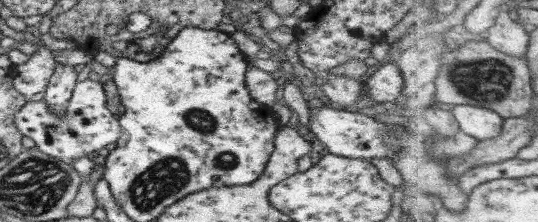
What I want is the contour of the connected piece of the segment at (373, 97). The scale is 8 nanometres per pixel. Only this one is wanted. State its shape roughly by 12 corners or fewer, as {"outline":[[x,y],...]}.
{"outline":[[382,65],[368,78],[366,103],[399,102],[400,67]]}

